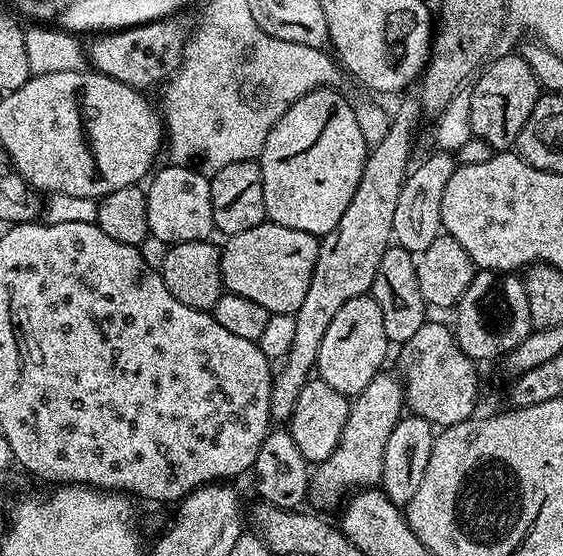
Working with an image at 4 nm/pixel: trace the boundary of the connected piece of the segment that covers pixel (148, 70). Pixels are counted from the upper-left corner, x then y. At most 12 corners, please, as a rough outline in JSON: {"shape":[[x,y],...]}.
{"shape":[[182,16],[96,36],[89,65],[148,91],[179,68]]}

